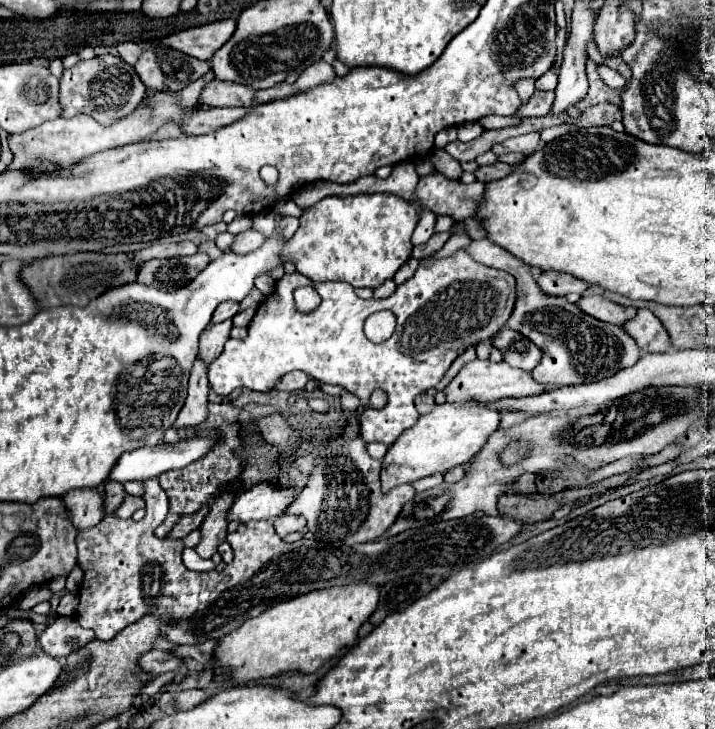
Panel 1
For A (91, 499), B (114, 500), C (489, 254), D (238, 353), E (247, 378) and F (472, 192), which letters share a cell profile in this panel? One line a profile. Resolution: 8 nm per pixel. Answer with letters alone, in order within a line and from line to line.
A
B
C
D E
F

